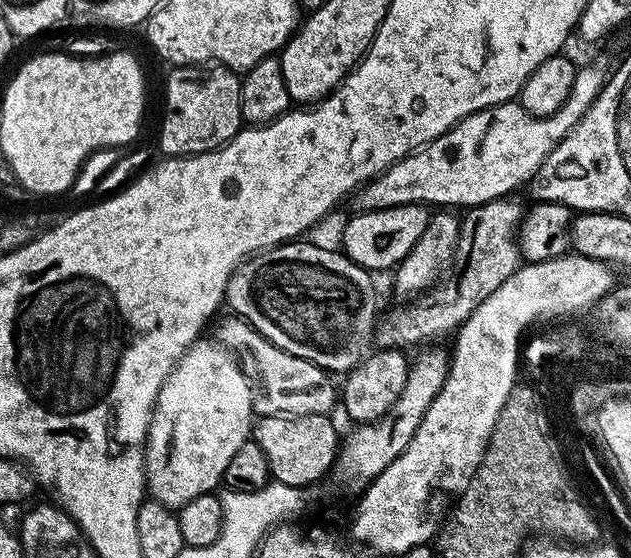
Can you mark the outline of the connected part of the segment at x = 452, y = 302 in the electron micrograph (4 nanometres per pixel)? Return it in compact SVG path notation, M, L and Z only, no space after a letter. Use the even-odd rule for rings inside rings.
M513 198L490 200L487 203L478 204L464 213L459 228L458 247L463 250L467 248L467 260L458 284L447 278L442 279L429 290L417 296L412 301L413 306L397 308L384 321L382 319L375 329L374 345L378 349L409 348L411 344L419 344L431 338L454 335L468 321L472 312L482 304L483 300L491 296L509 276L514 274L521 264L517 233L525 215L524 206L522 207L514 200Z

